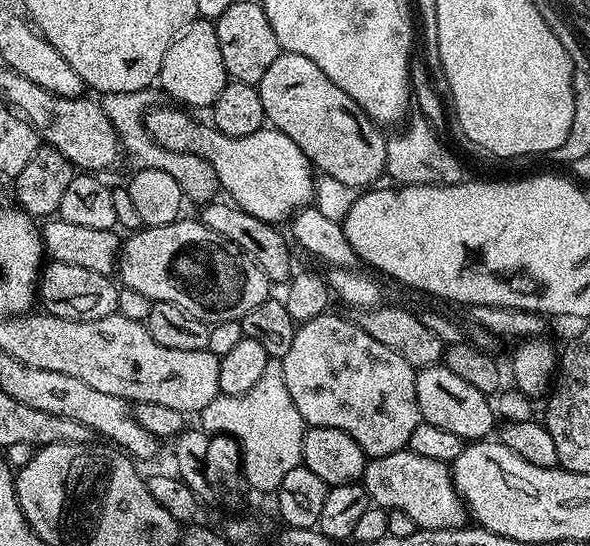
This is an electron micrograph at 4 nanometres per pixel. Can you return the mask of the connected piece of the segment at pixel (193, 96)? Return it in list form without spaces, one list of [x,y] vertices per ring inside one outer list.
[[[196,17],[171,40],[171,44],[163,56],[159,86],[162,86],[177,101],[174,103],[180,104],[182,107],[205,106],[205,108],[209,108],[219,96],[219,92],[223,92],[226,81],[223,52],[219,52],[216,25],[208,22],[206,18]]]

